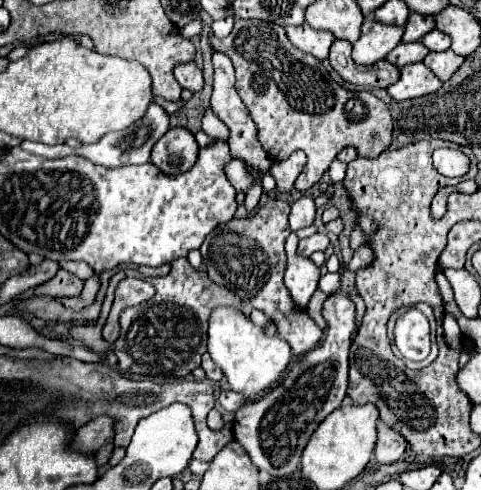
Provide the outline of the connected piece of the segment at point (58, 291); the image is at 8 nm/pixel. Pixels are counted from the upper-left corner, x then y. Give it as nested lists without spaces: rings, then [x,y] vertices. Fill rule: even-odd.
[[[58,270],[58,274],[52,280],[40,284],[34,290],[34,294],[36,296],[60,296],[60,298],[62,296],[78,296],[80,290],[83,289],[83,284],[84,282],[80,278],[76,278],[68,270]]]

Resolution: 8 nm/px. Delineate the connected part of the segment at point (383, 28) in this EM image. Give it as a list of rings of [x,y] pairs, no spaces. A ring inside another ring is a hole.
[[[366,16],[362,36],[352,46],[352,60],[356,64],[374,64],[382,60],[402,40],[404,28],[394,24],[380,24],[374,16]]]

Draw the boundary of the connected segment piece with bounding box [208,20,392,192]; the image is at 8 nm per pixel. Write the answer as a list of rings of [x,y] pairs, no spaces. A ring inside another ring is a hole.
[[[236,20],[234,30],[226,38],[216,38],[211,31],[208,40],[216,52],[222,52],[232,60],[236,68],[236,92],[250,110],[250,116],[258,126],[258,140],[266,148],[268,156],[272,160],[286,160],[296,150],[302,150],[308,156],[306,166],[294,182],[294,190],[306,192],[308,188],[312,188],[328,170],[338,152],[346,146],[354,146],[358,150],[358,156],[366,158],[376,158],[390,146],[392,118],[386,104],[372,92],[350,92],[336,84],[320,60],[316,60],[312,54],[300,52],[290,44],[282,26],[266,20]]]

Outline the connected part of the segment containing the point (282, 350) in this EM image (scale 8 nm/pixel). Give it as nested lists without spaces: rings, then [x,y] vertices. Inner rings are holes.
[[[218,306],[212,310],[208,326],[208,352],[222,368],[232,390],[244,394],[246,398],[252,398],[272,386],[292,360],[292,350],[284,338],[278,334],[266,336],[264,330],[250,320],[250,316],[232,306]]]

